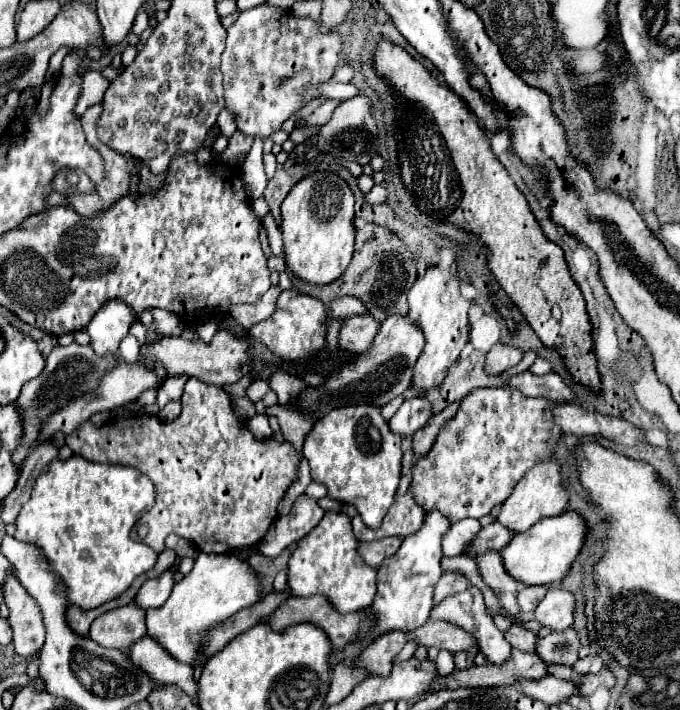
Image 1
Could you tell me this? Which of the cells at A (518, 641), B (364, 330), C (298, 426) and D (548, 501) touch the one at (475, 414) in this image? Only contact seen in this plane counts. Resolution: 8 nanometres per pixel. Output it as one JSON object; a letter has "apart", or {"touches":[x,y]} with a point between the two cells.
{"A":"apart","B":"apart","C":"apart","D":{"touches":[524,476]}}

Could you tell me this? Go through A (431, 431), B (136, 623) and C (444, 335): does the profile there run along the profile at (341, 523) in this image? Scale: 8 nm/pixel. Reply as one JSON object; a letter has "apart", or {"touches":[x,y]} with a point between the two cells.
{"A":"apart","B":"apart","C":"apart"}

